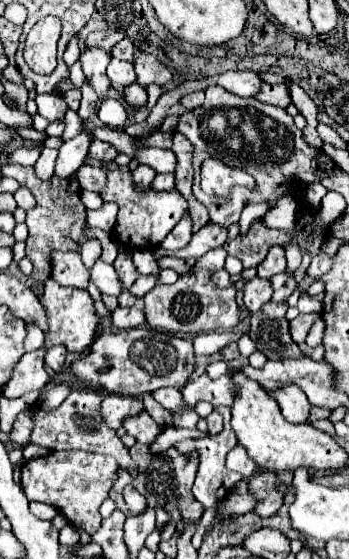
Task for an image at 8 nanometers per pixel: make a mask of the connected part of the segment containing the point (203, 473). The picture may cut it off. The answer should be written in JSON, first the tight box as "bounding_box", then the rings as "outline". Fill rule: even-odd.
{"bounding_box":[175,406,261,508],"outline":[[[217,406],[214,408],[214,411],[221,414],[224,419],[223,430],[221,430],[219,434],[215,434],[215,436],[203,436],[203,438],[197,438],[197,440],[183,440],[183,442],[177,442],[177,444],[175,444],[181,454],[193,454],[193,452],[199,454],[199,470],[197,470],[195,484],[193,484],[193,496],[195,496],[205,508],[211,508],[213,504],[225,500],[227,492],[229,492],[237,482],[245,480],[245,482],[249,484],[249,482],[261,472],[261,468],[257,468],[251,476],[245,478],[245,476],[239,474],[239,472],[229,472],[229,470],[227,470],[227,466],[225,466],[225,456],[227,456],[227,452],[237,444],[237,438],[235,438],[233,430],[231,430],[231,424],[229,424],[229,420],[231,420],[231,410],[229,410],[229,406]]]}

